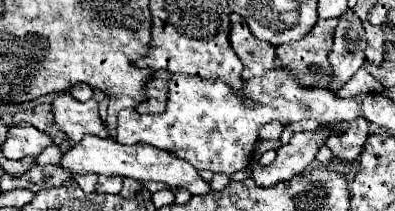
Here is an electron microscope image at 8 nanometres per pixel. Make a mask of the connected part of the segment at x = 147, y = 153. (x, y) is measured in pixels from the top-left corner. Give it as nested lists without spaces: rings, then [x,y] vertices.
[[[85,135],[81,143],[77,143],[69,153],[61,157],[61,167],[69,169],[71,173],[97,173],[97,175],[109,175],[109,177],[131,177],[135,181],[161,181],[169,187],[187,189],[193,195],[205,195],[211,191],[209,183],[205,183],[199,177],[193,165],[171,155],[169,151],[161,151],[147,143],[135,143],[125,147],[113,139],[99,139],[93,135]]]

